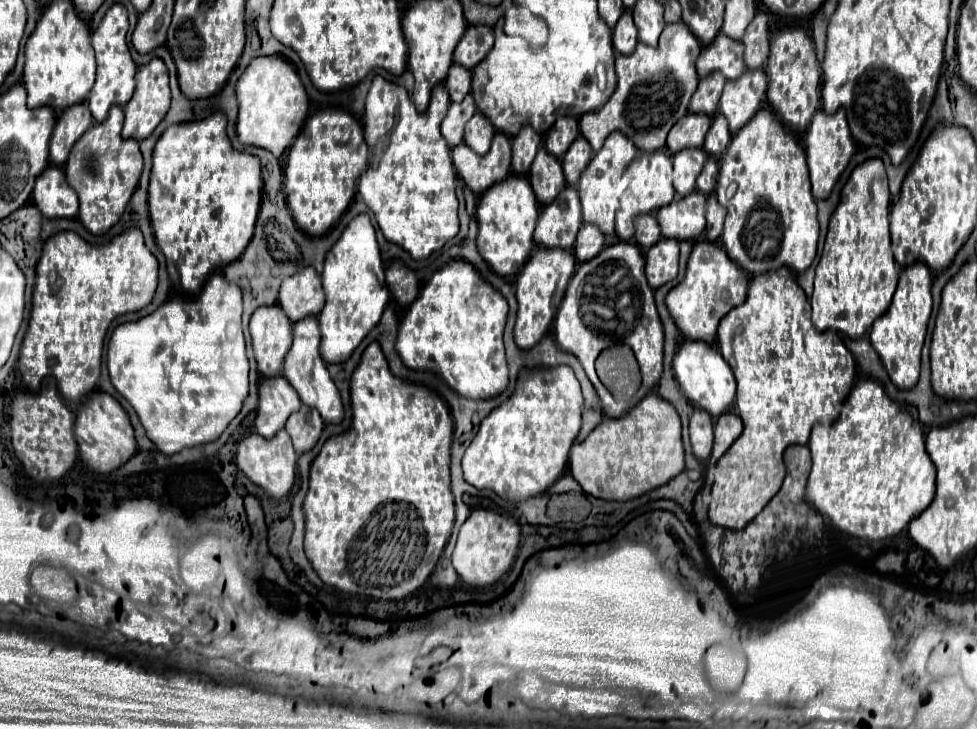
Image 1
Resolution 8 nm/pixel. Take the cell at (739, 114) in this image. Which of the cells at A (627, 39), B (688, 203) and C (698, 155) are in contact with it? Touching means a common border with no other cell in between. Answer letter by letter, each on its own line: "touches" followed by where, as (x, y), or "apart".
A: apart
B: apart
C: apart

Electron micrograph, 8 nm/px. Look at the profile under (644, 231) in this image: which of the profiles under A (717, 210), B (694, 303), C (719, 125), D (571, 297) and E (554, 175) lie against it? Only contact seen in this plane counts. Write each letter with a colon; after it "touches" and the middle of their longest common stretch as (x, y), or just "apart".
A: apart
B: apart
C: apart
D: touches (638, 245)
E: apart

